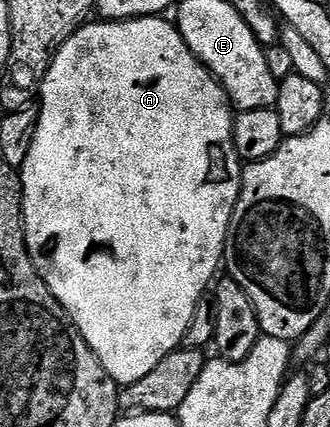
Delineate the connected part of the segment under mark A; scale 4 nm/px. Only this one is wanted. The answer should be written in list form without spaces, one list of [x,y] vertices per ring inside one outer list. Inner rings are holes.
[[[142,16],[136,20],[103,20],[98,23],[88,22],[83,27],[78,28],[68,38],[65,46],[61,46],[61,50],[53,58],[53,62],[43,79],[43,87],[41,89],[43,101],[38,101],[37,104],[39,121],[33,134],[33,146],[29,146],[29,158],[25,158],[21,169],[21,179],[23,181],[23,225],[25,226],[25,234],[27,235],[29,254],[37,266],[41,278],[49,286],[53,298],[57,298],[57,302],[61,302],[61,306],[69,314],[69,318],[75,323],[77,330],[85,338],[85,342],[93,350],[93,354],[101,362],[101,366],[105,366],[107,373],[113,377],[115,383],[120,386],[126,386],[137,382],[137,378],[145,378],[145,374],[149,374],[149,370],[153,370],[153,366],[157,366],[157,362],[161,362],[161,358],[165,358],[182,345],[185,338],[185,330],[189,326],[189,322],[193,322],[193,310],[197,310],[197,302],[212,287],[213,281],[216,279],[215,271],[218,268],[220,271],[229,222],[233,218],[233,210],[237,206],[239,191],[243,189],[244,165],[241,163],[237,150],[233,146],[233,126],[235,125],[233,105],[227,99],[223,87],[215,80],[215,75],[189,50],[185,38],[180,34],[178,27],[172,21],[170,24],[167,18],[163,16]]]

